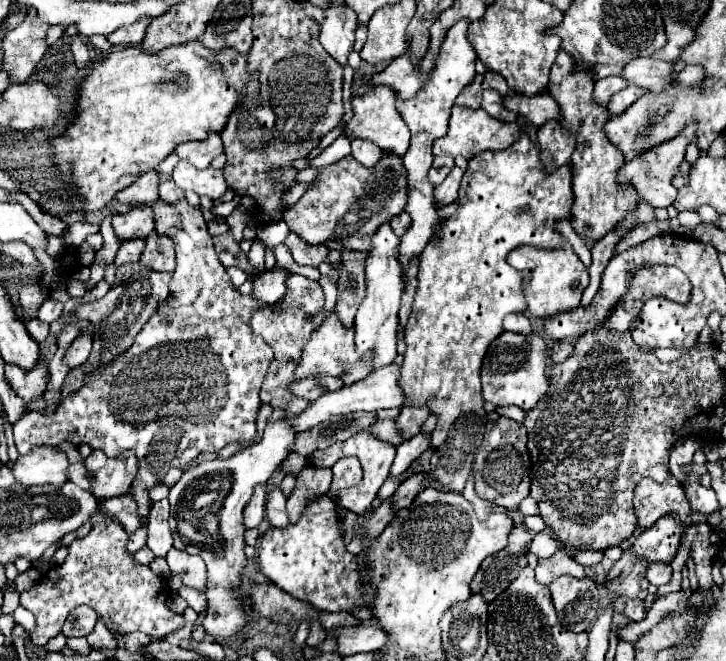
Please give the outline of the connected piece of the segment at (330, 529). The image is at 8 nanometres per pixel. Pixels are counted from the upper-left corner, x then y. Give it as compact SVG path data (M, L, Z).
M355 457L340 459L332 467L332 473L334 473L334 481L332 481L330 491L320 495L318 499L310 501L304 507L298 523L282 527L282 529L272 527L272 529L266 531L266 535L260 543L260 549L258 549L258 569L268 581L278 585L280 589L292 589L294 591L292 595L296 599L304 599L304 601L308 601L316 607L328 607L330 613L338 613L338 611L352 613L354 609L368 605L368 601L366 601L364 581L360 577L362 575L362 565L360 565L360 559L346 549L346 541L344 541L344 535L340 531L340 517L338 517L338 511L336 511L338 503L334 499L336 499L338 491L358 484L362 480L363 473L360 462Z

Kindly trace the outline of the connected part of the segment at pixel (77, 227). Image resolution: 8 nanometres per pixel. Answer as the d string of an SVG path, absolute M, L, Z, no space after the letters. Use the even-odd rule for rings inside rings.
M87 221L77 222L69 226L69 234L65 239L65 245L67 247L80 247L81 244L86 240L86 238L93 233L100 231L100 226L96 224L91 224Z

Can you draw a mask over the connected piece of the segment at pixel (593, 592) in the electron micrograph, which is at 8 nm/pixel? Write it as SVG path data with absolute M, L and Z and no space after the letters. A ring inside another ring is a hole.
M564 575L554 579L548 589L560 623L574 633L588 631L596 615L610 603L606 590L588 577L574 579Z

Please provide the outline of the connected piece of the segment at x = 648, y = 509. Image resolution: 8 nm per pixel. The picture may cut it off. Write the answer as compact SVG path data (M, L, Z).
M668 475L664 483L654 483L650 479L644 479L636 487L634 509L636 509L638 525L646 529L652 527L662 515L670 511L684 517L684 513L690 513L690 503L686 499L680 481L674 475Z

